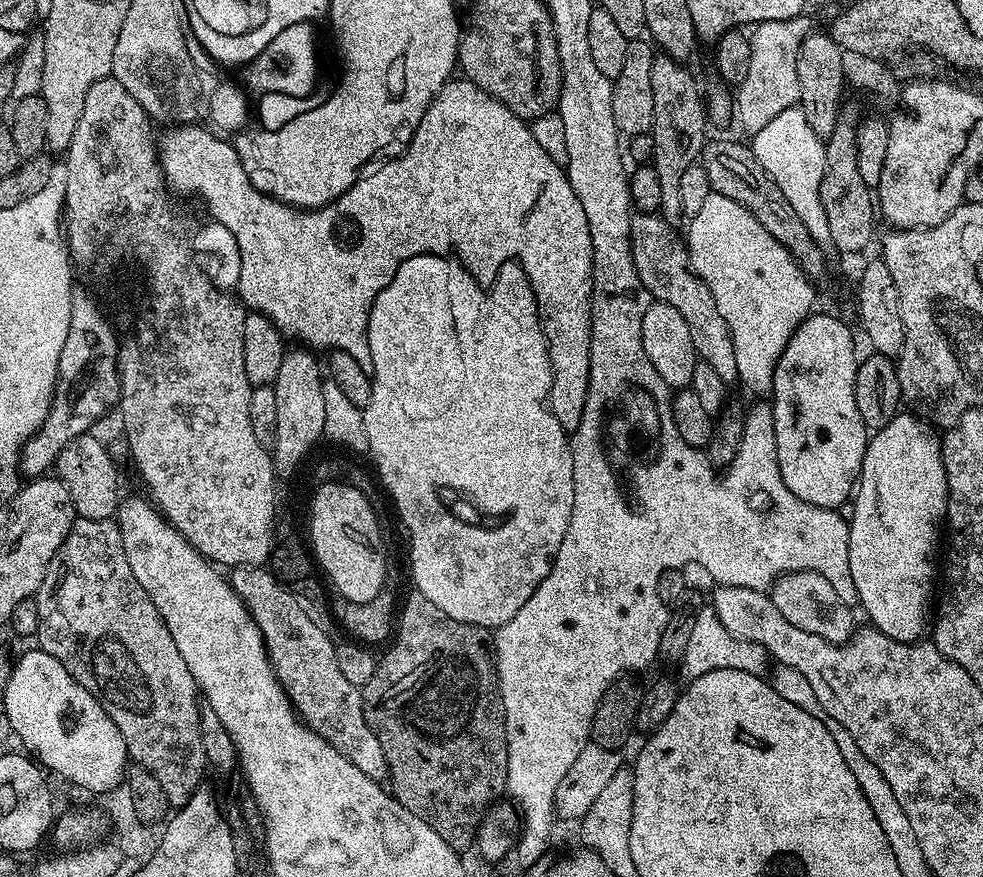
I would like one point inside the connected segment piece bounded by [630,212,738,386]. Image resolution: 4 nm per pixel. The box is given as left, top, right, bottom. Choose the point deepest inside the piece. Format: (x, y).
(660, 255)

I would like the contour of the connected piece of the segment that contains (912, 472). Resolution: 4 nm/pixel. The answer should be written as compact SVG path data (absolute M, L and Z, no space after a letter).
M897 414L892 421L887 422L886 426L871 433L870 439L868 441L868 445L866 446L866 454L862 458L862 466L860 467L860 479L854 489L854 516L852 520L848 521L848 557L850 558L850 578L854 582L854 590L858 590L858 604L859 607L864 607L864 612L868 615L867 623L871 625L871 627L877 628L882 634L886 634L886 638L894 638L898 642L902 642L903 644L914 644L917 643L921 639L920 636L925 635L926 625L930 620L930 612L928 616L927 608L928 608L928 599L933 599L934 596L934 588L932 592L932 579L937 579L938 576L938 556L936 560L936 547L939 546L940 540L942 544L942 525L945 523L947 514L948 514L948 483L946 482L946 470L944 469L944 463L942 462L942 450L940 449L942 440L938 435L937 429L933 427L933 425L929 424L926 420L921 420L919 416L915 414Z

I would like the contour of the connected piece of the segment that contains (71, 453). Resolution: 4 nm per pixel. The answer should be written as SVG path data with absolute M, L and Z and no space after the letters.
M85 434L74 438L58 455L54 465L58 479L70 490L77 517L82 520L110 520L115 517L122 499L120 480L116 477L116 464L108 448L96 437Z

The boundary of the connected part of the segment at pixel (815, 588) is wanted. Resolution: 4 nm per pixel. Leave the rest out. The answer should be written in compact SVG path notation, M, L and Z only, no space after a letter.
M787 572L776 579L776 583L770 589L770 595L774 606L778 606L778 614L790 622L790 626L798 626L798 630L806 630L806 634L818 634L831 644L844 644L852 637L854 625L852 625L853 609L838 593L834 586L822 578L817 572Z

